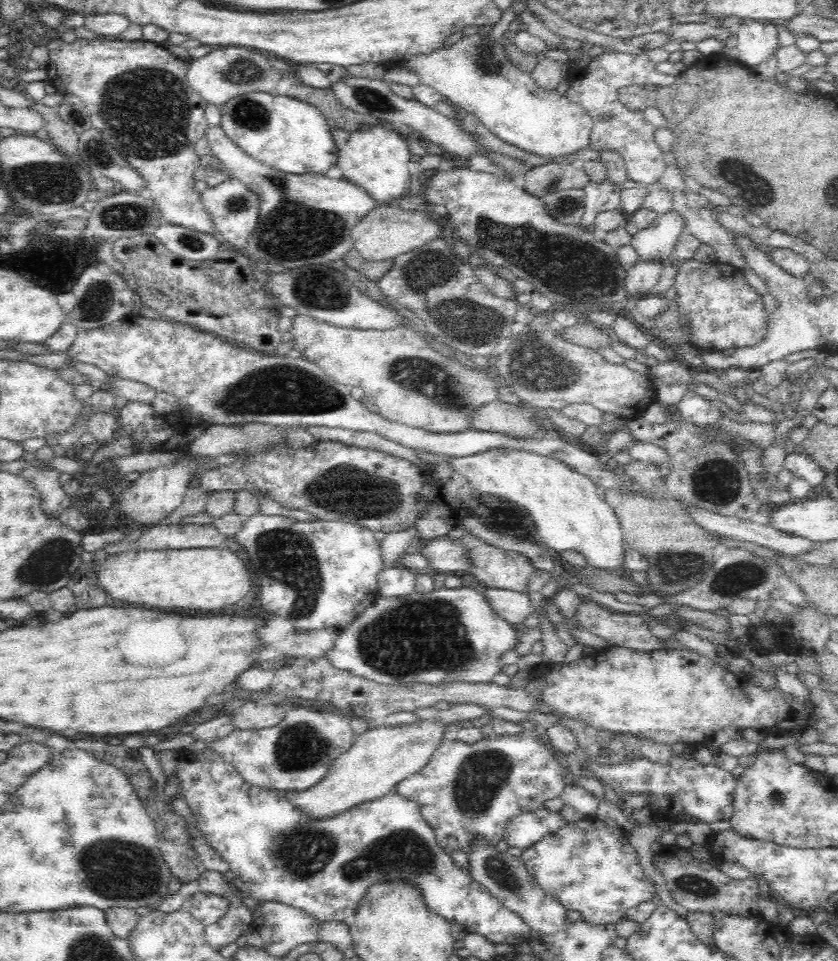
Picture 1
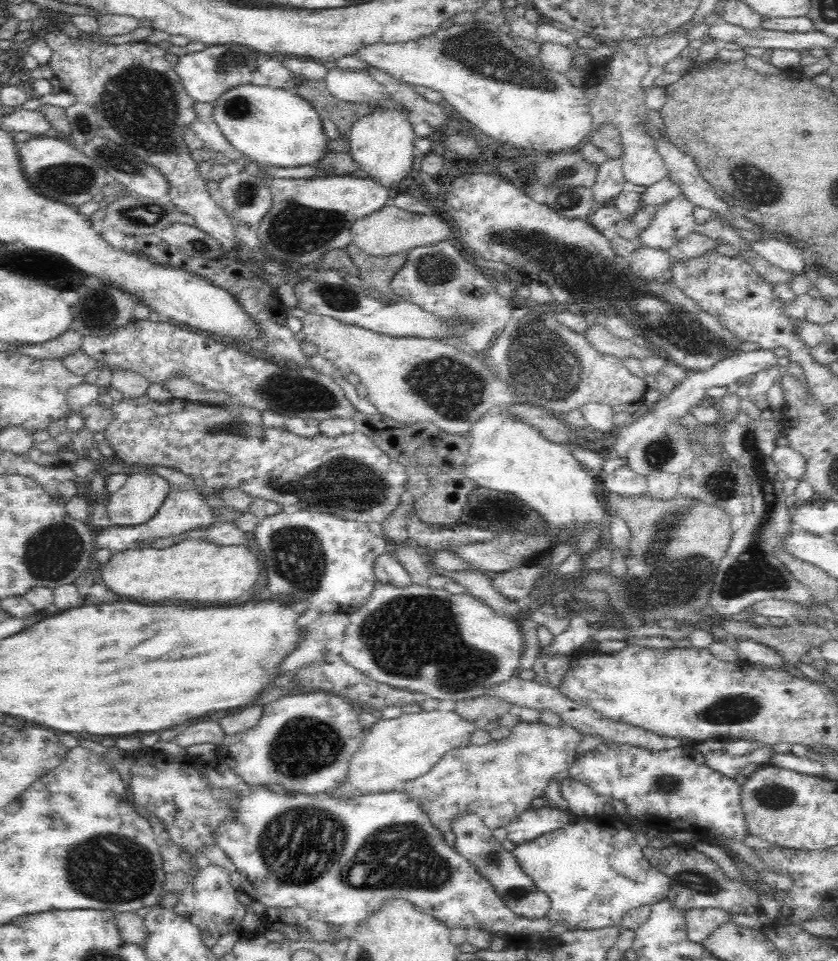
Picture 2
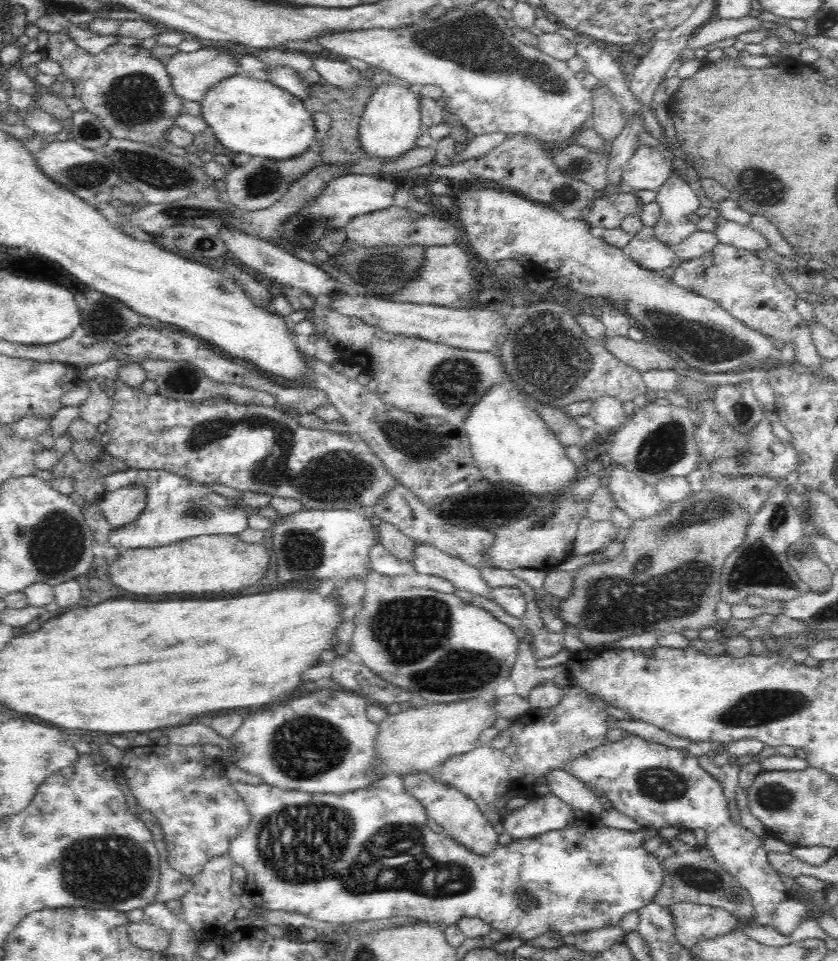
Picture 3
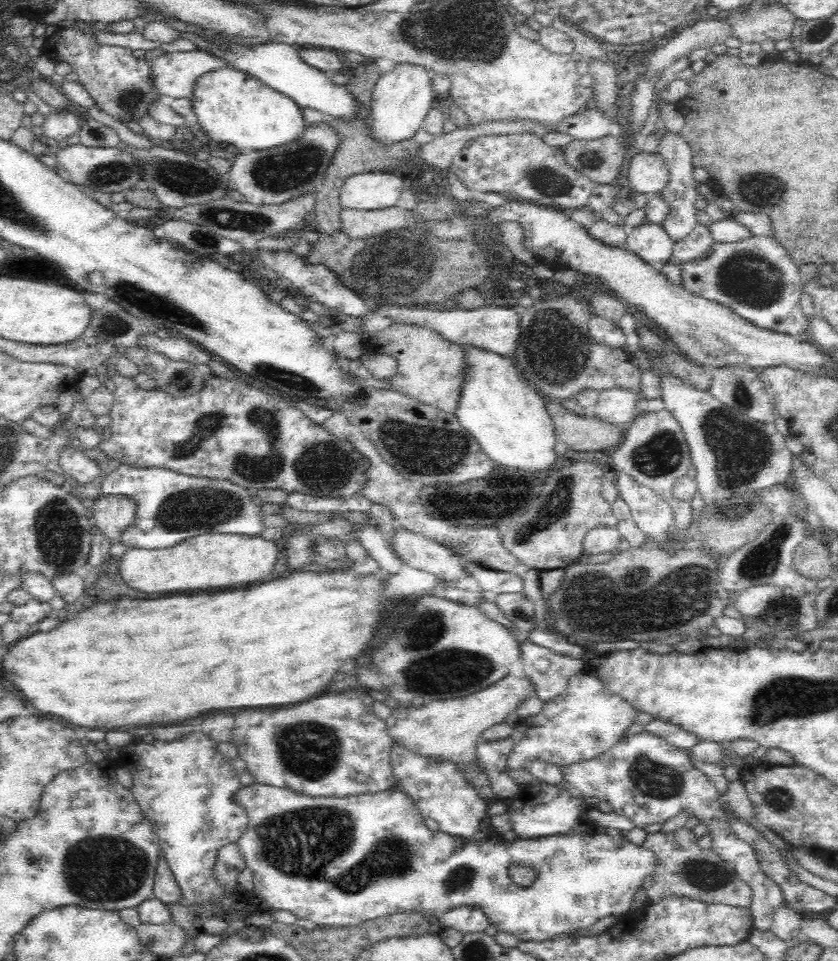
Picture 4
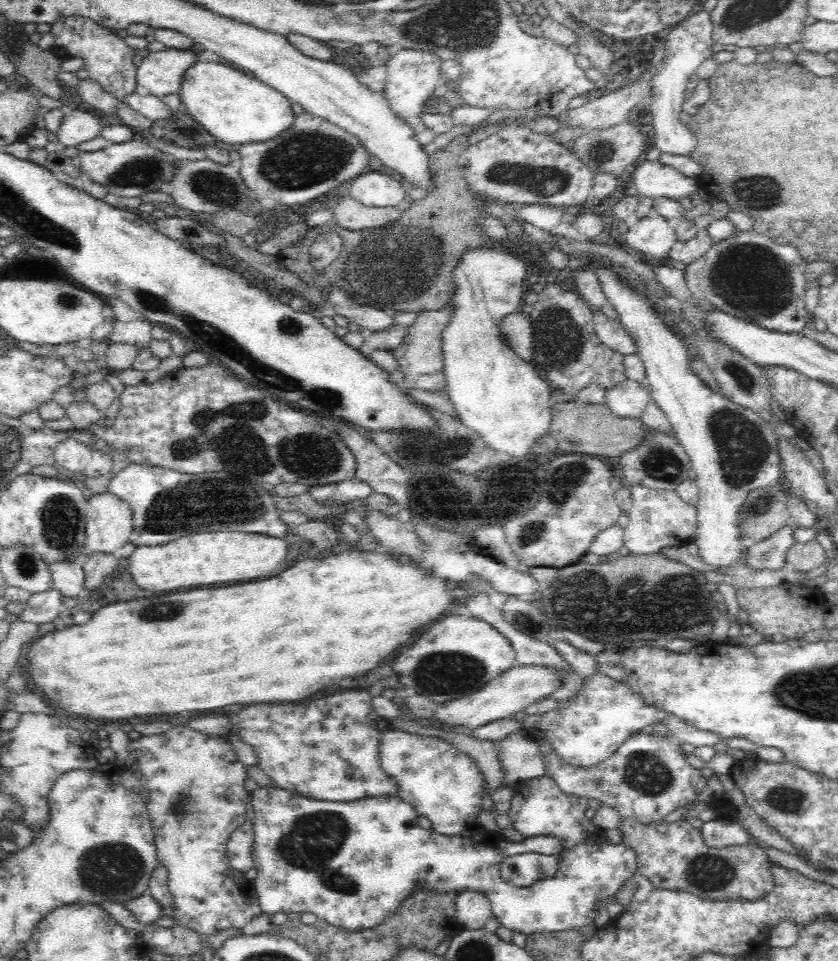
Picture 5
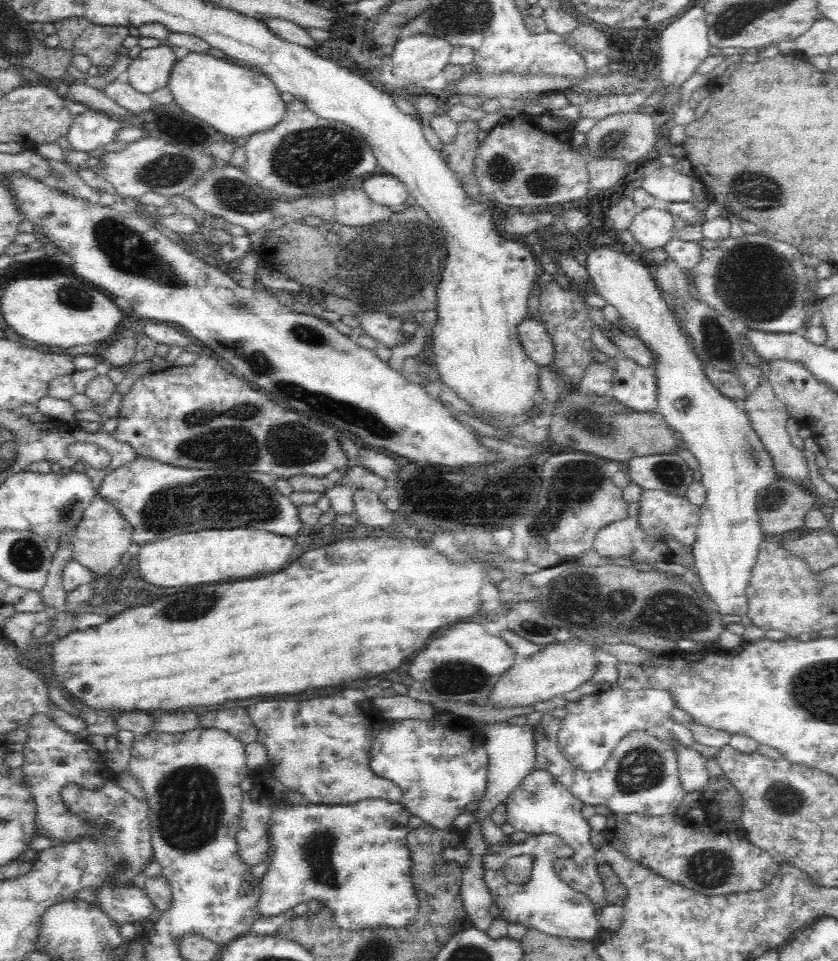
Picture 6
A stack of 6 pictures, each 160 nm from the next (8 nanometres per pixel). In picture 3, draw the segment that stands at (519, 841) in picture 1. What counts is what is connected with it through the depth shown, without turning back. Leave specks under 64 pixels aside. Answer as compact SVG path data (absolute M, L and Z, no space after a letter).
M550 794L532 798L525 806L512 810L502 823L505 831L517 841L574 826L574 815L570 805Z

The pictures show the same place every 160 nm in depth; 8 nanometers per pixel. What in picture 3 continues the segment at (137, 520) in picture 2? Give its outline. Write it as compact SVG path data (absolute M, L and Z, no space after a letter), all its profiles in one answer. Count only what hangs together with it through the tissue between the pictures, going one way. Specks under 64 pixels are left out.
M139 484L109 492L95 501L113 529L134 522L144 512L147 502L147 490Z

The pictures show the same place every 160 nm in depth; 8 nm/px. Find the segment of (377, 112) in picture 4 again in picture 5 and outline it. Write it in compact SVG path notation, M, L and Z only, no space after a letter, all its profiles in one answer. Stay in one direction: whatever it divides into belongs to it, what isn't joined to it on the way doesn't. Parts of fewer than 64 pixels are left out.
M398 49L392 52L386 64L383 94L394 115L405 124L419 124L421 117L429 111L430 100L440 84L441 64L440 57L420 49Z

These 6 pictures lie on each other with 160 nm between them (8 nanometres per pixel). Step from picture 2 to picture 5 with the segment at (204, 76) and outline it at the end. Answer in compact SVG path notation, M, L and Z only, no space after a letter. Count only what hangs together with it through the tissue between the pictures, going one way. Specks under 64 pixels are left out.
M167 48L151 52L137 67L138 88L160 98L180 94L186 71L198 62L199 53L193 50Z

